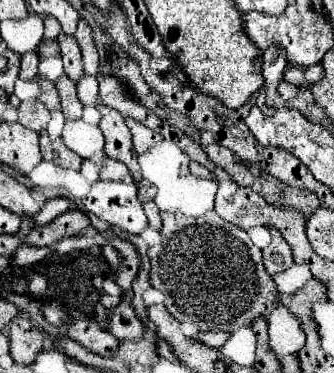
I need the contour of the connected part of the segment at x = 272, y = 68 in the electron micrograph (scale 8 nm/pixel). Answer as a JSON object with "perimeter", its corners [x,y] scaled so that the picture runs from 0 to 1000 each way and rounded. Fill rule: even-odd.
{"perimeter":[[[838,123],[802,129],[790,139],[790,166],[784,166],[784,204],[790,204],[790,247],[796,247],[796,284],[814,284],[814,268],[826,257],[826,236],[838,209],[850,204],[862,166],[856,166],[856,139]]]}

